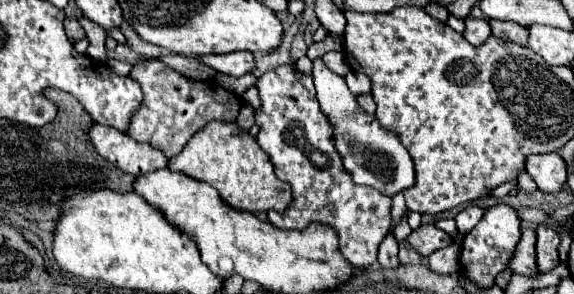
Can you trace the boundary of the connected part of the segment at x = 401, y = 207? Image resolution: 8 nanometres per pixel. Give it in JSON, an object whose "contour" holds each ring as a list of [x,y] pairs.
{"contour":[[[399,192],[399,194],[395,194],[393,196],[393,208],[391,208],[391,214],[393,214],[393,222],[391,222],[391,228],[399,222],[399,218],[401,218],[401,214],[407,210],[407,206],[405,206],[405,198],[403,198],[403,194]]]}

